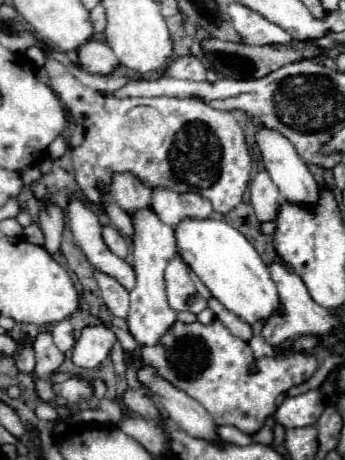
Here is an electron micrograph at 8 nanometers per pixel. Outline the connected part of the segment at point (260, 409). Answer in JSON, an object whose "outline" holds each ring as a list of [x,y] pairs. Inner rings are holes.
{"outline":[[[177,320],[155,346],[141,346],[141,364],[155,368],[161,378],[203,404],[217,426],[235,426],[251,436],[275,414],[277,396],[311,378],[319,362],[317,340],[313,336],[299,336],[289,352],[275,348],[273,356],[255,362],[251,346],[233,336],[219,320],[211,324],[183,324]],[[251,366],[257,366],[255,374],[249,374]]]}

